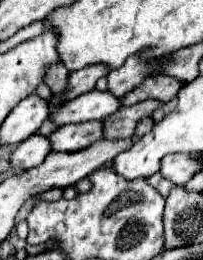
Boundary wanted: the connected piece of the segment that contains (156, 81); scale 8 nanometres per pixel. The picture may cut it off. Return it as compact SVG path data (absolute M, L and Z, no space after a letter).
M154 75L154 77L148 77L146 81L142 81L142 85L138 85L134 91L124 95L122 105L136 105L150 97L160 99L160 101L172 101L178 97L180 89L182 89L182 83L174 81L174 77Z

